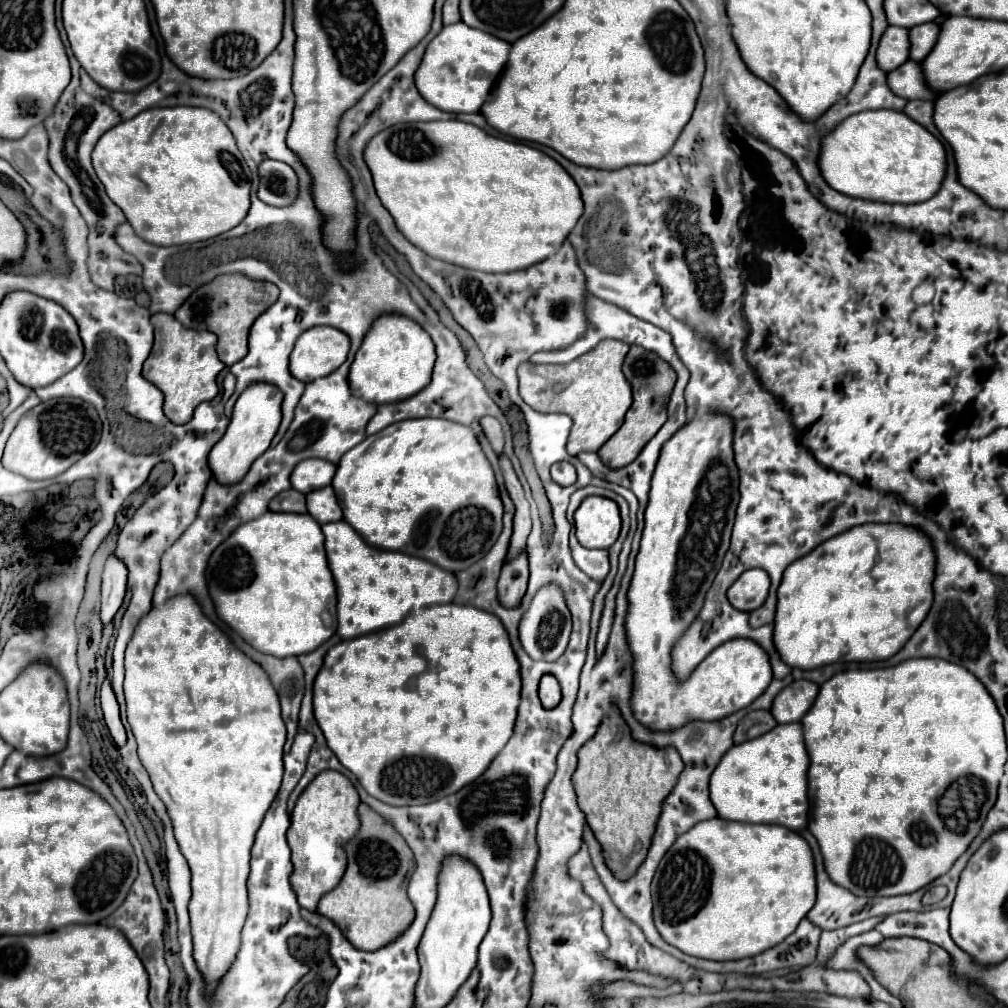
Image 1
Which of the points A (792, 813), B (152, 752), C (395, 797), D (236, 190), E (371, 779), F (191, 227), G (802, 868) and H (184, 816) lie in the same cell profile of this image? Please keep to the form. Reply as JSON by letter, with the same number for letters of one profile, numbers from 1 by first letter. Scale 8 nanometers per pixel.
{"A":1,"B":2,"C":3,"D":4,"E":3,"F":4,"G":5,"H":2}

